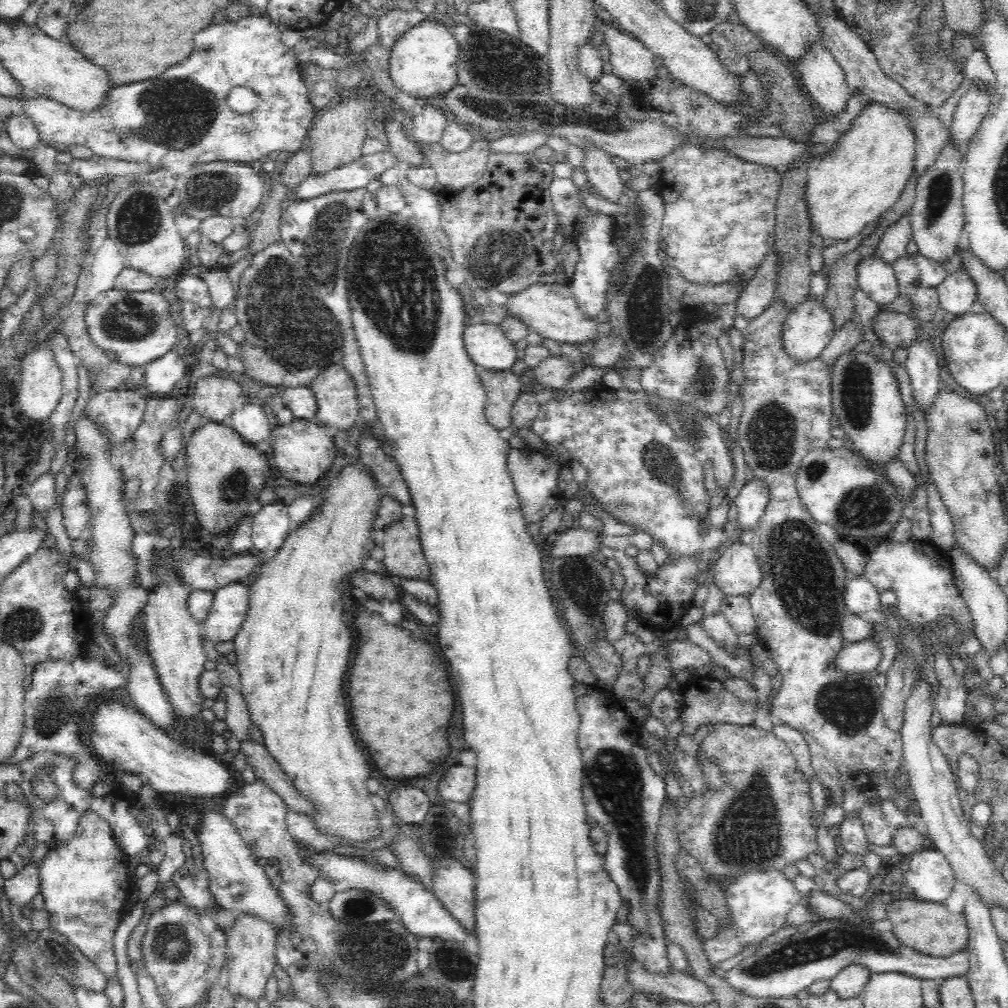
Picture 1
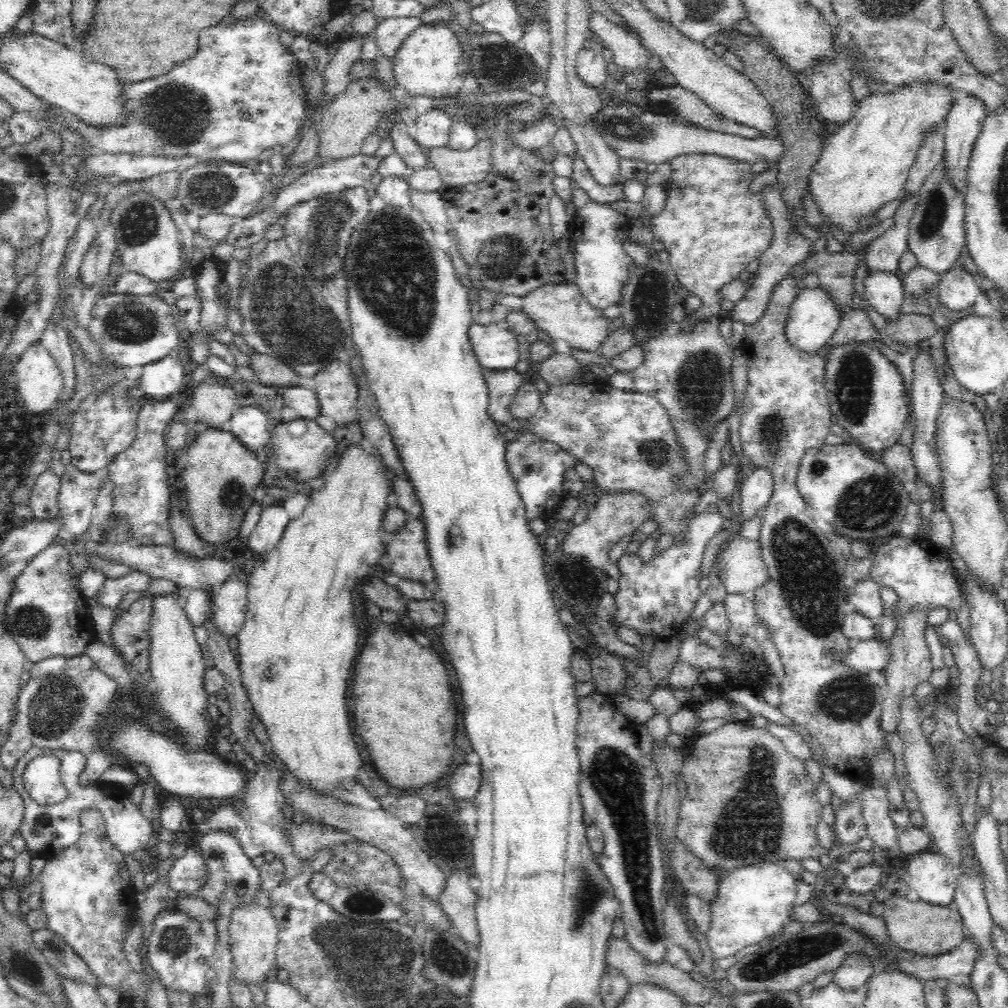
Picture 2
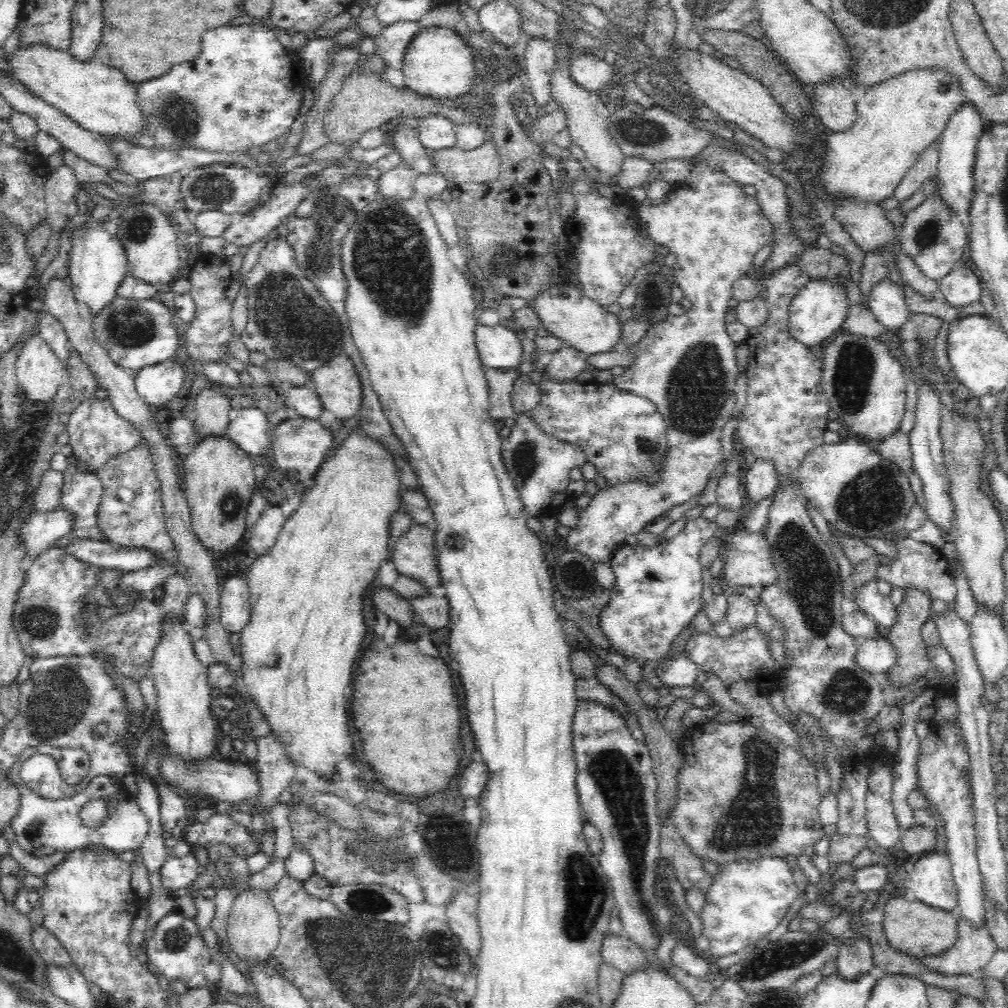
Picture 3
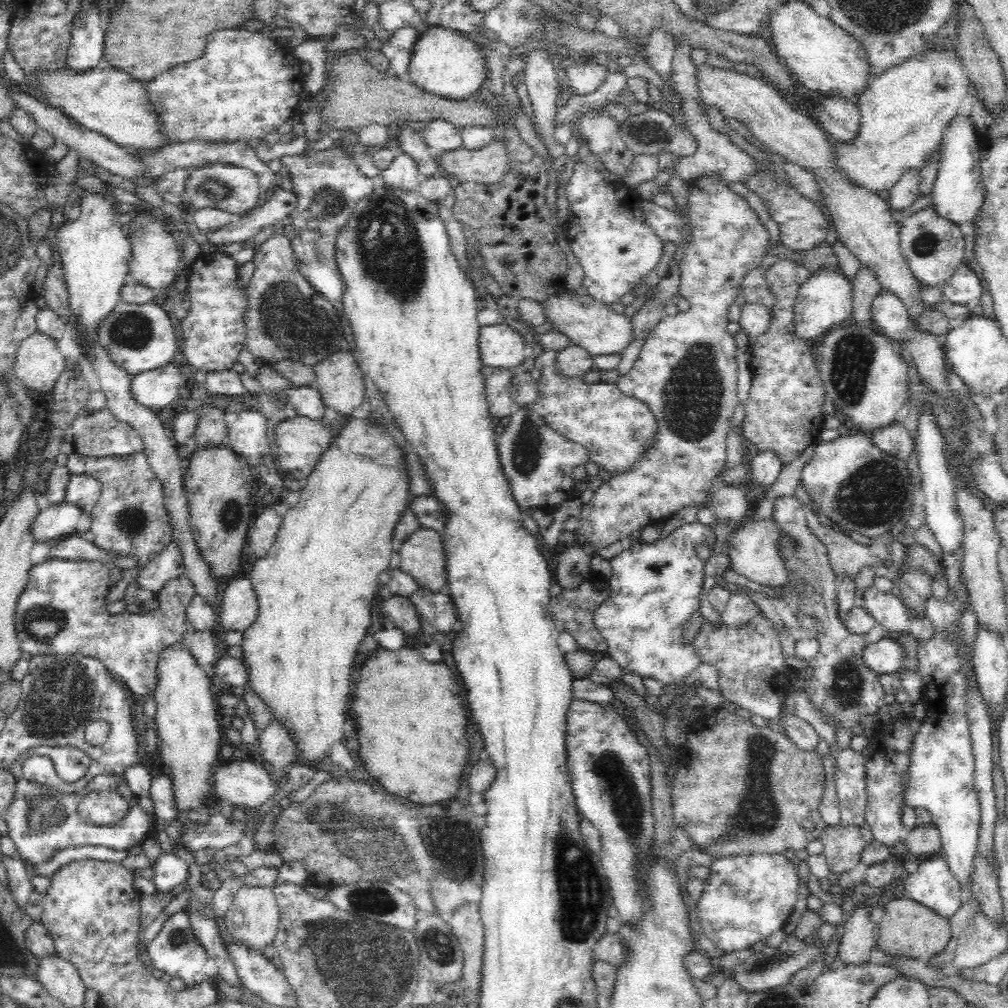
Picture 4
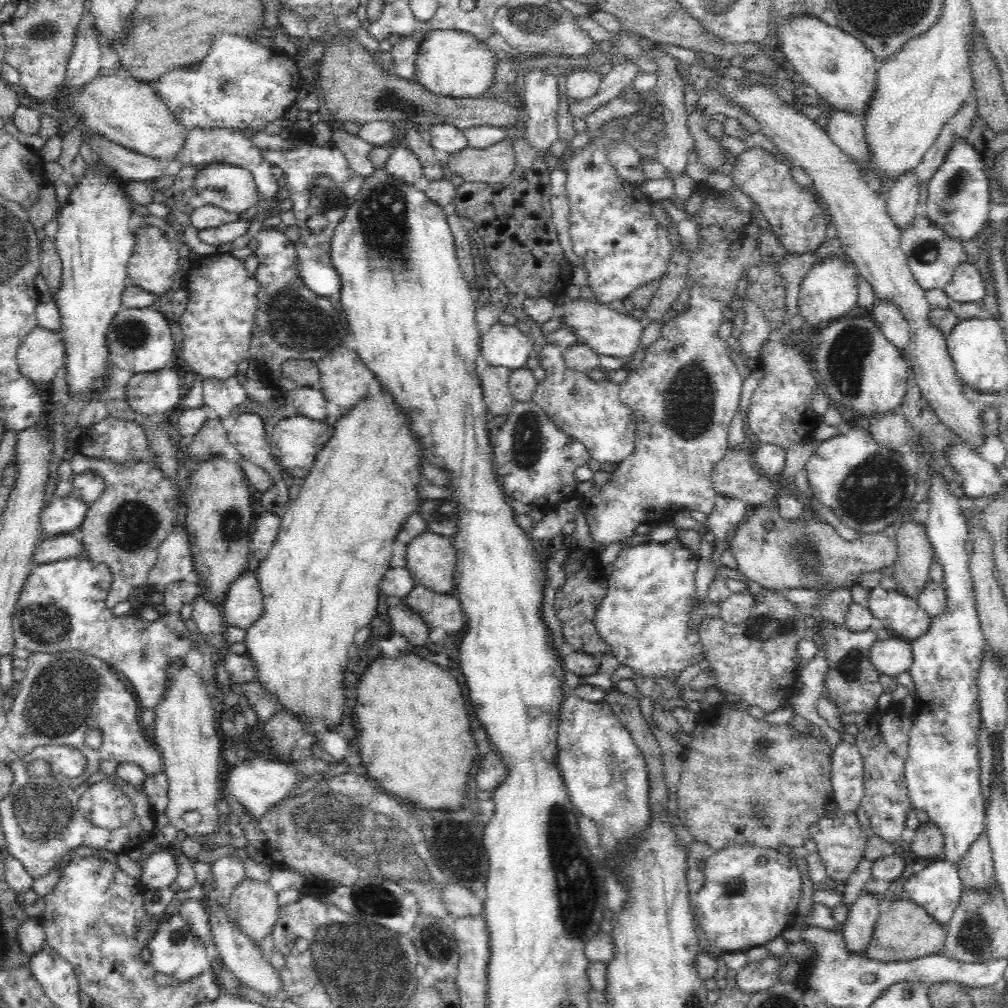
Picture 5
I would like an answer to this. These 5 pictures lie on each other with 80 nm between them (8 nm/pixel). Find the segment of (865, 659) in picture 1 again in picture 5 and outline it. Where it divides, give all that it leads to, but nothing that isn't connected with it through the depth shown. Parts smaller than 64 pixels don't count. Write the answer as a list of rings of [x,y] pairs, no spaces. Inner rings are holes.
[[[895,637],[875,641],[869,653],[869,660],[880,674],[896,676],[904,670],[909,670],[913,653],[907,640]]]

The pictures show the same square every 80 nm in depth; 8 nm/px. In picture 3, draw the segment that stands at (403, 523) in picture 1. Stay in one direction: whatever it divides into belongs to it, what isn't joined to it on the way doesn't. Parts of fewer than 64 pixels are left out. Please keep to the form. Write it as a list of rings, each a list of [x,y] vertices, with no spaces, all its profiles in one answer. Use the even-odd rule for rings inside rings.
[[[412,522],[411,528],[400,536],[391,550],[390,560],[396,566],[398,575],[422,584],[428,590],[441,585],[433,530],[428,524]]]

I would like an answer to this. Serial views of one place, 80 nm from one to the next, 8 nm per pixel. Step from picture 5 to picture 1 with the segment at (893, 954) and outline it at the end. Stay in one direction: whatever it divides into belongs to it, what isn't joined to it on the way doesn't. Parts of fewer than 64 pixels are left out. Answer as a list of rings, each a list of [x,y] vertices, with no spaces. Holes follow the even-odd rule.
[[[896,900],[887,906],[887,919],[893,924],[894,934],[897,939],[904,944],[916,950],[916,952],[924,953],[928,956],[949,957],[968,946],[970,931],[968,921],[964,913],[953,913],[946,907],[946,904],[926,902],[920,900]]]

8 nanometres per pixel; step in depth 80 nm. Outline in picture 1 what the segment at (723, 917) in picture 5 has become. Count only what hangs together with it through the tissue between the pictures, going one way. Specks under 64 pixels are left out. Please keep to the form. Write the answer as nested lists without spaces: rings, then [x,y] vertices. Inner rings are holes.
[[[764,869],[745,872],[725,885],[725,895],[729,912],[733,916],[733,925],[727,929],[720,928],[719,937],[703,940],[703,947],[708,962],[717,968],[721,962],[740,955],[740,948],[746,942],[763,944],[768,936],[784,927],[786,914],[793,906],[803,902],[794,883],[778,869]]]

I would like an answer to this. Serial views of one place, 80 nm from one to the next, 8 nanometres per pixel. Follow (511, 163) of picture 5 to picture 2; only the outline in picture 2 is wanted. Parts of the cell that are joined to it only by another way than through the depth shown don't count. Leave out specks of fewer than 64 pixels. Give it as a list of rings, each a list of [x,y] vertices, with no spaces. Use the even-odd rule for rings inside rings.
[[[488,138],[477,140],[476,144],[467,151],[455,151],[446,146],[430,148],[426,150],[427,163],[438,172],[443,189],[476,184],[485,180],[488,172],[491,172],[491,143]]]

